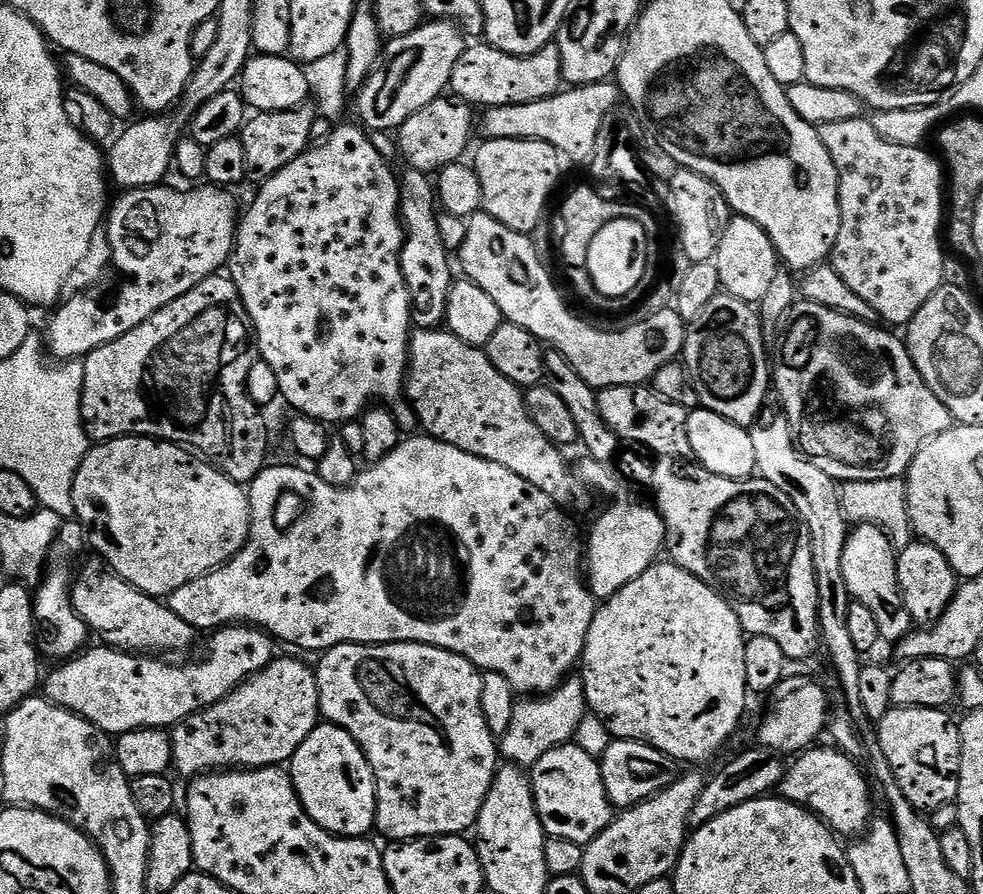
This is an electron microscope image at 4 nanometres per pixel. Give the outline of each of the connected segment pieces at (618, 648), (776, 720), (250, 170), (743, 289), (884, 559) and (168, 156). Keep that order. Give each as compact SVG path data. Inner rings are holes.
M657 562L650 565L634 582L622 586L618 594L603 601L597 607L594 618L590 622L588 637L584 643L582 657L582 679L584 681L584 696L588 699L591 715L602 718L602 722L610 730L610 734L617 740L636 740L640 744L648 744L659 752L672 757L673 761L685 760L688 766L700 766L703 760L708 760L732 735L744 716L744 707L748 704L750 693L746 682L746 646L744 645L746 633L744 627L738 622L738 614L719 594L706 582L694 578L694 574L687 572L671 562Z
M789 675L771 693L772 705L768 713L760 720L759 743L769 752L777 754L799 754L815 745L816 740L825 731L830 719L830 707L828 708L828 696L824 688L816 680L808 676Z
M308 102L301 104L298 108L281 112L256 112L249 115L238 133L242 150L246 152L247 183L249 185L252 183L253 186L266 183L270 178L274 178L274 174L278 174L278 170L290 166L294 158L308 151L312 144L310 128L317 117L315 107Z
M733 215L728 221L726 234L722 234L722 242L718 242L718 250L714 257L721 289L727 295L744 300L753 306L759 305L760 299L765 296L781 262L766 230L762 230L758 222L738 215Z
M876 524L855 525L849 531L846 550L842 554L842 578L850 590L853 601L862 606L867 606L871 610L875 620L878 621L878 634L881 641L887 642L889 640L889 645L892 646L899 644L902 638L906 638L914 631L912 615L910 614L910 610L906 610L904 599L898 586L897 555L897 549L894 547L888 533Z
M152 114L149 120L137 119L129 123L124 133L115 137L112 149L106 152L106 168L110 180L120 190L133 188L154 188L165 183L164 175L174 168L176 144L182 139L186 120L173 114ZM184 128L184 131L182 131ZM182 131L182 132L180 132ZM116 144L116 145L115 145Z

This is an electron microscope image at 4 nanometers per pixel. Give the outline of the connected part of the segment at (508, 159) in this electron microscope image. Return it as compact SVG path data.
M484 140L474 167L482 182L483 211L515 232L535 233L540 215L560 180L562 157L554 146L537 140Z

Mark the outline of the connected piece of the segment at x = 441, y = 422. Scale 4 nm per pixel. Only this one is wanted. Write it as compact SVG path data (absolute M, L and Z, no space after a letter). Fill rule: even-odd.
M422 328L413 331L408 341L406 400L416 413L419 427L427 435L450 446L458 446L458 450L466 450L466 454L474 454L486 462L498 462L498 466L514 470L518 478L526 478L530 486L542 490L542 494L550 494L550 498L558 505L569 506L583 502L586 488L579 475L574 474L573 469L572 472L568 469L560 453L563 451L550 443L546 434L538 430L538 426L534 426L524 405L524 392L495 368L484 348L471 348L447 330Z

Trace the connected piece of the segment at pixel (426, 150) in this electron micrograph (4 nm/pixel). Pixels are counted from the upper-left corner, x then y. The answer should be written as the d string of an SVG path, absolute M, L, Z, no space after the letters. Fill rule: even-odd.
M439 98L422 107L416 114L410 114L410 118L394 132L400 156L408 163L407 167L414 172L436 174L446 165L457 163L472 140L472 132L474 136L472 112L473 105L459 98Z

